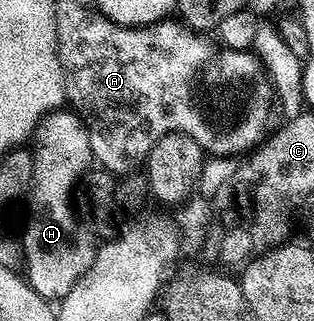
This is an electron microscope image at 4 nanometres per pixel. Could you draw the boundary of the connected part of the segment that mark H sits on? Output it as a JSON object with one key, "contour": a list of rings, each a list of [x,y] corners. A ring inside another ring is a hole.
{"contour":[[[56,110],[40,117],[33,131],[33,144],[34,140],[35,148],[30,149],[33,160],[29,189],[31,213],[27,216],[27,229],[21,233],[27,259],[25,279],[37,294],[49,302],[58,302],[73,290],[95,257],[96,241],[91,241],[71,205],[71,195],[88,175],[93,157],[87,127],[71,110]]]}

